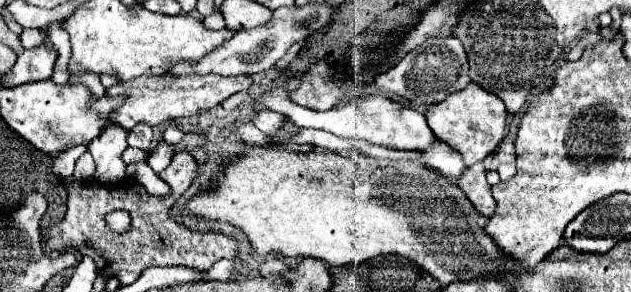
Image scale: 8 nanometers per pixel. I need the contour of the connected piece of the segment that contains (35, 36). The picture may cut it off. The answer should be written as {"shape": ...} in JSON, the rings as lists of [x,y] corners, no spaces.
{"shape":[[[24,29],[20,39],[22,39],[24,49],[34,49],[34,47],[38,47],[38,45],[42,45],[46,41],[44,33],[40,33],[38,29]]]}

